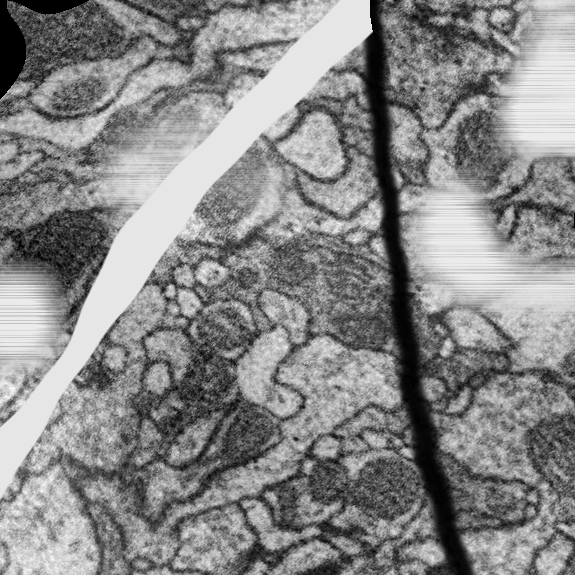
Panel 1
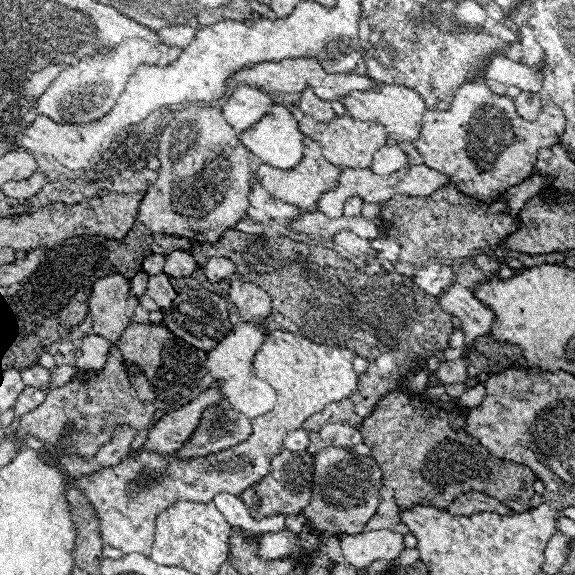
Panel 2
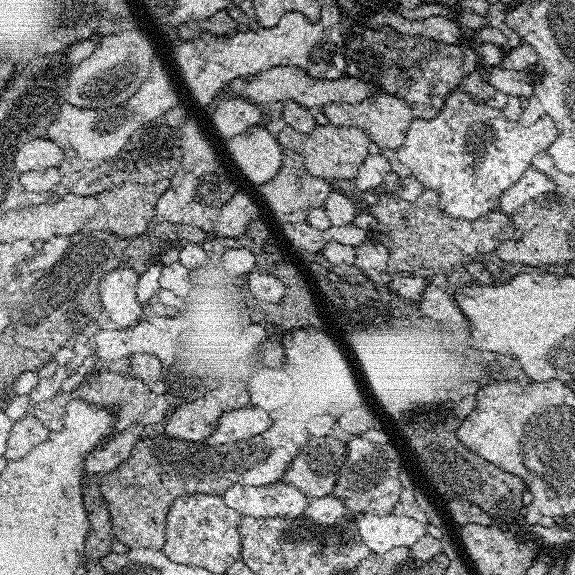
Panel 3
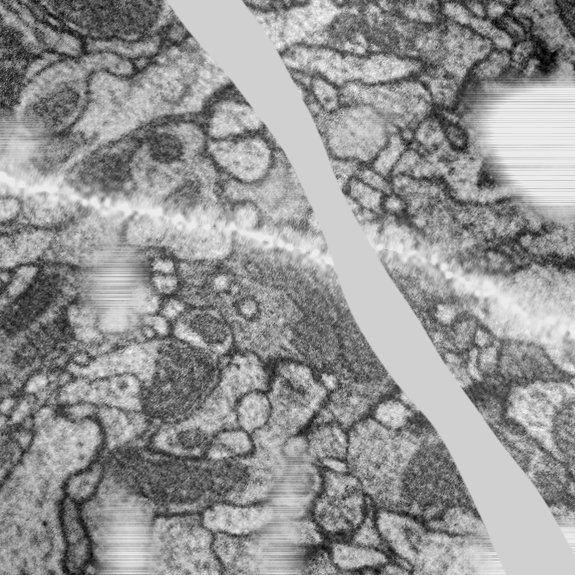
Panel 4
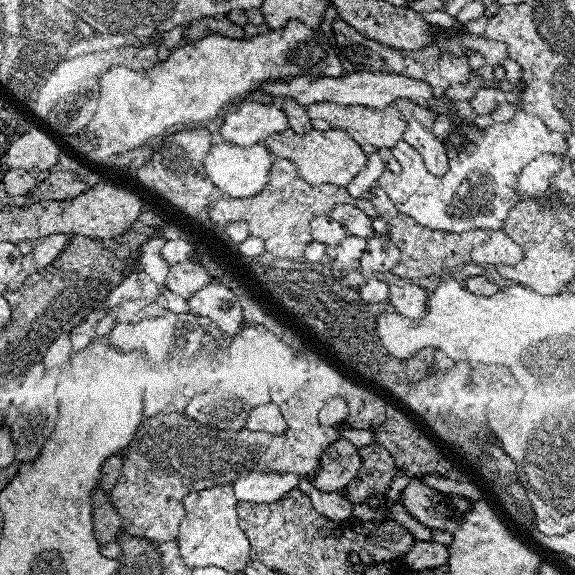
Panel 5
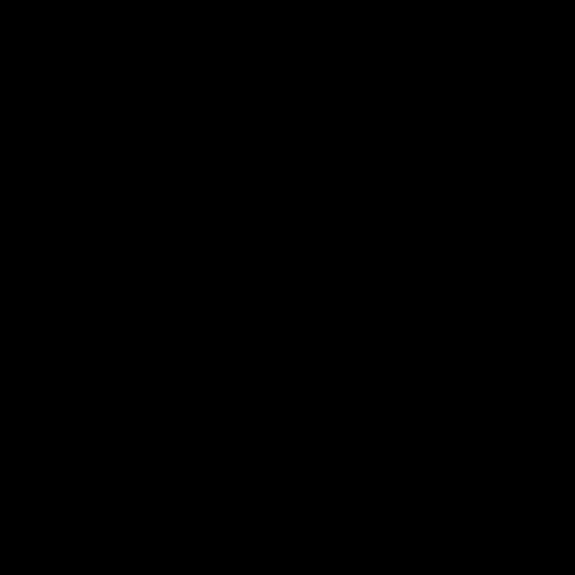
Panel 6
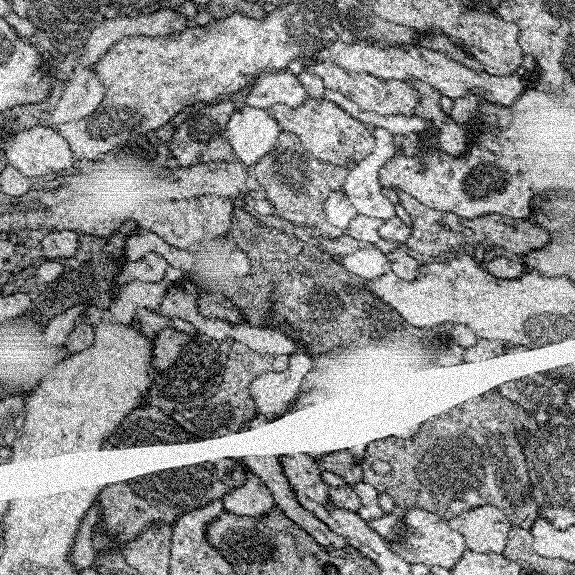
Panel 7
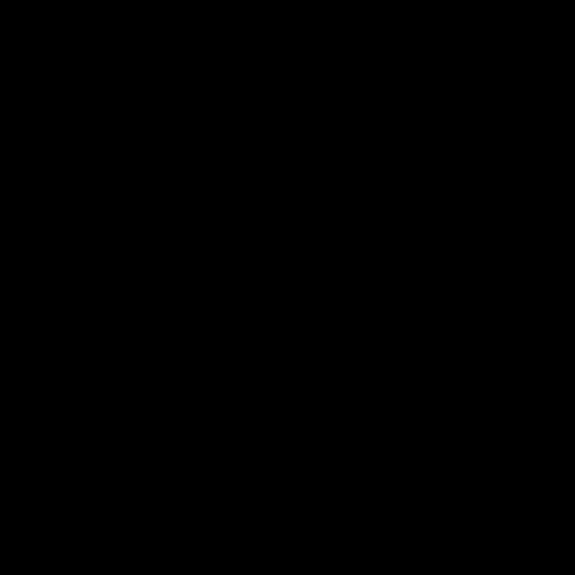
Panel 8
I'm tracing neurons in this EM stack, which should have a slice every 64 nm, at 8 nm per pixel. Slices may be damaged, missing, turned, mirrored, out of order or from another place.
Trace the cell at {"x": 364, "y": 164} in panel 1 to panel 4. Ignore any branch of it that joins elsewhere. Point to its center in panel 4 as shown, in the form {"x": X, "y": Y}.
{"x": 284, "y": 195}

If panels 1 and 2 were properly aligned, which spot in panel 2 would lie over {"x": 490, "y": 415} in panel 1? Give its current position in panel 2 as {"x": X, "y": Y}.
{"x": 501, "y": 399}

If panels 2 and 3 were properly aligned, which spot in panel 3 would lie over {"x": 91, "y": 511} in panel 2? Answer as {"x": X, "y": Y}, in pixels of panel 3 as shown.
{"x": 101, "y": 505}

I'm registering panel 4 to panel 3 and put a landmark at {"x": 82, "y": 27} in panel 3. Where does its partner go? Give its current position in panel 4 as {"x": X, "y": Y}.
{"x": 21, "y": 56}

